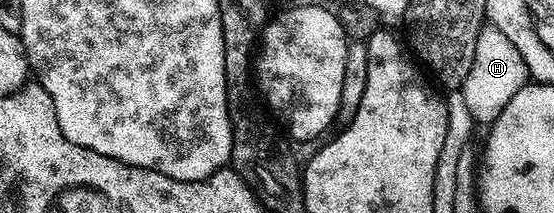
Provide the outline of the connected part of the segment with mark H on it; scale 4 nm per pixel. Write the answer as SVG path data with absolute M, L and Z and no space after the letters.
M496 28L480 31L474 50L474 66L470 66L470 74L466 74L462 89L466 107L475 123L491 126L498 114L502 114L506 102L510 102L510 98L514 98L514 94L518 94L529 80L528 66L514 44L508 42L506 34Z

